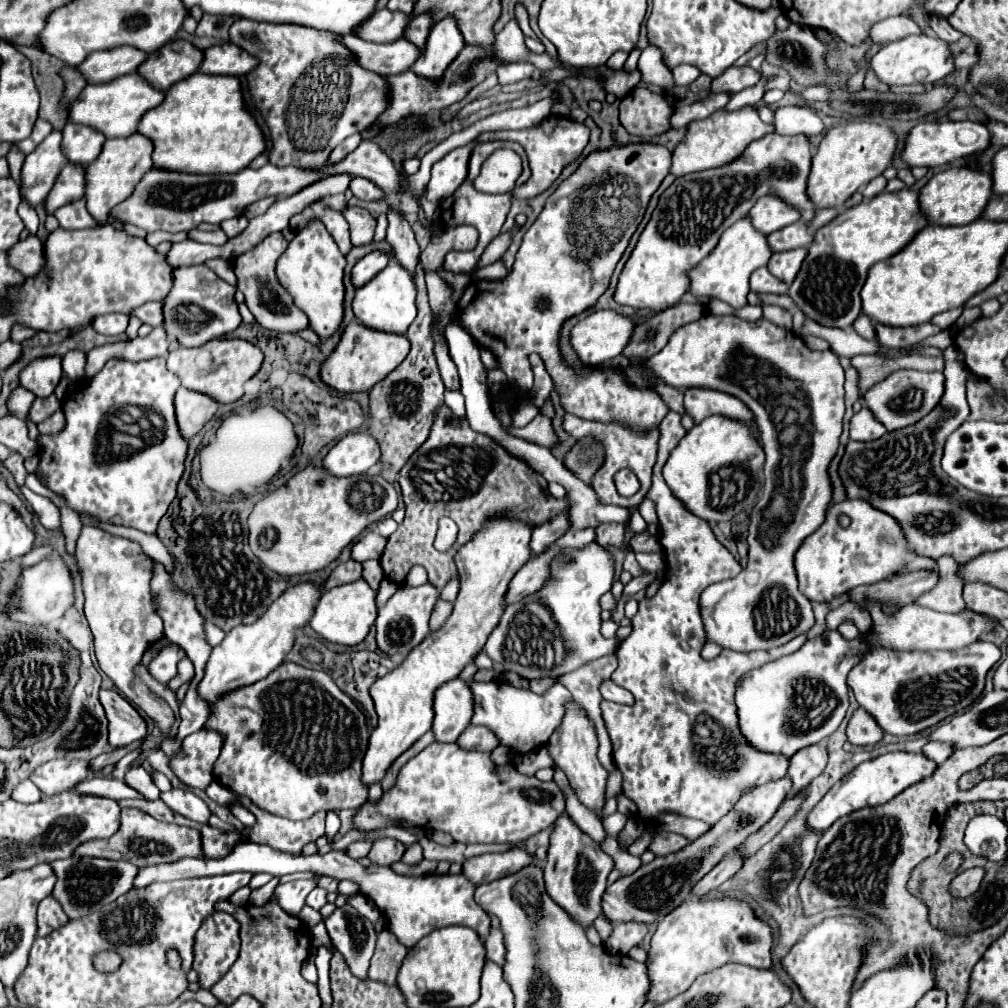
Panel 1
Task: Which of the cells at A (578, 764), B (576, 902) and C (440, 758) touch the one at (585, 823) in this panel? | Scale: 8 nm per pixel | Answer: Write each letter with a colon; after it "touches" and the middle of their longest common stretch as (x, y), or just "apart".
A: touches (575, 792)
B: touches (580, 829)
C: touches (563, 793)

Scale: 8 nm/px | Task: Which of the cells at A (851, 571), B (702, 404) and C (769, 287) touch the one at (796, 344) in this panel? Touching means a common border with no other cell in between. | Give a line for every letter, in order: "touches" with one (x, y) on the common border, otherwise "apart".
A: touches (796, 551)
B: touches (735, 397)
C: apart

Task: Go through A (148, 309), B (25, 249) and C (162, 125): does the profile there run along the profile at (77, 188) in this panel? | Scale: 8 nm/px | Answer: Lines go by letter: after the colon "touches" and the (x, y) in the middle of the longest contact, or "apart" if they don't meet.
A: apart
B: apart
C: apart

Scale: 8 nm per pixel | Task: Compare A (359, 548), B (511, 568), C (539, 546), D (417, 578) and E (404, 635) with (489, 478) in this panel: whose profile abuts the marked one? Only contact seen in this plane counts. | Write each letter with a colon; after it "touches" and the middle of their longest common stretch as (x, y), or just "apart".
A: touches (384, 548)
B: touches (481, 529)
C: touches (550, 519)
D: touches (412, 567)
E: touches (435, 585)

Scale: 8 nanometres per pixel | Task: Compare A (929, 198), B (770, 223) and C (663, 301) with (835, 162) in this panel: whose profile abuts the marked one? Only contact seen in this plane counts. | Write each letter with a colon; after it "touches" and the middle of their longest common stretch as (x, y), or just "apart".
A: apart
B: apart
C: touches (806, 181)

